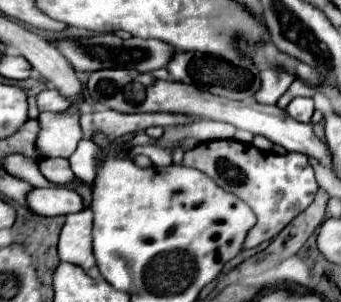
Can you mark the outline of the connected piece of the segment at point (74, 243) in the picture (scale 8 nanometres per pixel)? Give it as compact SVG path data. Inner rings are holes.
M83 209L79 213L67 215L63 231L59 235L59 259L67 263L75 263L89 271L95 265L93 247L91 247L91 229L93 229L93 213L91 209Z

